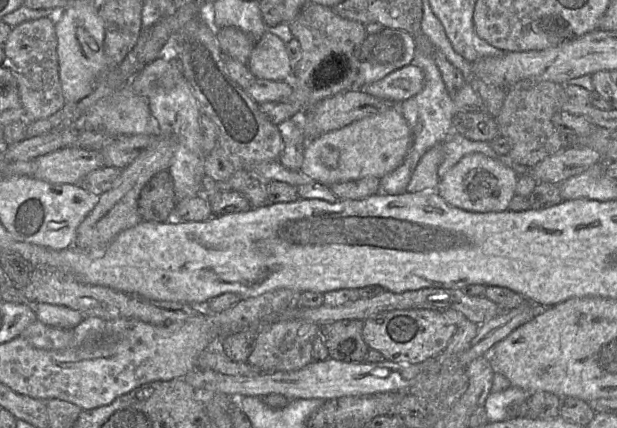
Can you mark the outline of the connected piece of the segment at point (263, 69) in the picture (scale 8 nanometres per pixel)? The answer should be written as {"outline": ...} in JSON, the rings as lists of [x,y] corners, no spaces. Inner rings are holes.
{"outline":[[[266,31],[256,42],[247,66],[256,78],[284,81],[289,80],[294,62],[288,55],[286,43]]]}

